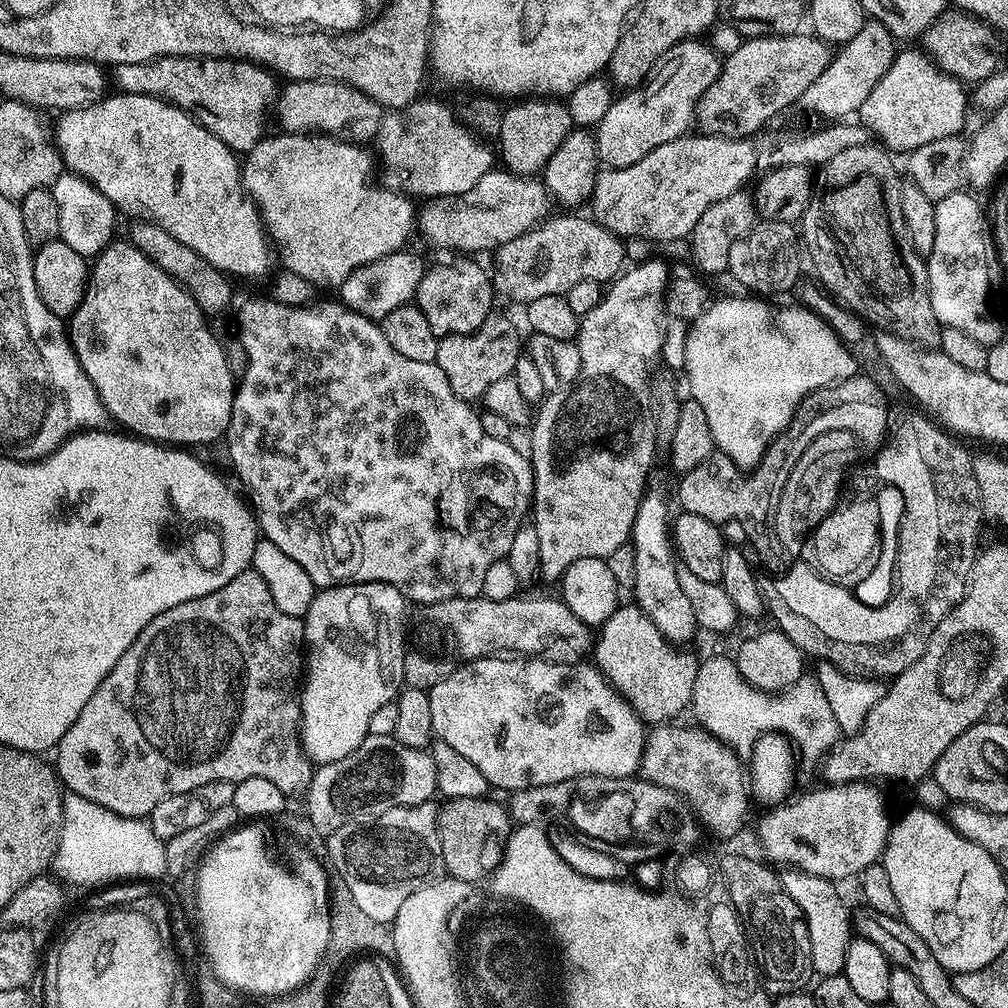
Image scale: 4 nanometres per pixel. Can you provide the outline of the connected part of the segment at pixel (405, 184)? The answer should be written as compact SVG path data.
M421 98L410 102L404 108L394 108L385 111L378 137L380 156L386 167L392 171L399 187L409 197L424 196L423 198L439 198L441 196L457 196L466 194L488 172L493 171L492 152L487 148L483 139L477 138L472 129L460 123L455 111L436 100Z

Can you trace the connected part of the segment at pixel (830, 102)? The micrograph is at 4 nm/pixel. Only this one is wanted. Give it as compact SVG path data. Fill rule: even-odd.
M869 19L862 30L858 30L854 38L850 38L850 42L839 45L826 70L822 70L822 74L814 78L810 90L802 94L798 101L799 107L804 107L816 116L825 116L823 119L828 122L840 122L845 118L855 117L862 102L866 102L866 97L870 95L870 90L874 90L882 74L890 70L890 62L894 62L897 51L898 41L890 34L890 30L886 30L886 26L882 26L877 20Z

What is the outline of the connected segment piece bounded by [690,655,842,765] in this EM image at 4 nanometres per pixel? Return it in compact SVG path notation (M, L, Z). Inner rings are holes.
M708 656L699 661L694 678L694 694L690 705L690 712L696 715L695 723L714 738L727 744L740 758L751 757L752 748L758 740L769 734L783 734L794 745L795 751L808 764L819 765L832 751L832 747L841 739L842 733L834 713L830 710L826 695L816 680L815 675L805 674L798 682L794 682L785 691L772 695L767 692L758 692L750 687L740 676L733 657Z

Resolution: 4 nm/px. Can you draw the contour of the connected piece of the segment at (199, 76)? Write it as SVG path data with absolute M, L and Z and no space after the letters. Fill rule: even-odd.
M163 56L157 60L117 64L114 84L120 92L156 96L177 108L190 110L192 117L237 154L251 152L266 135L268 111L278 100L277 77L250 60L215 56Z

